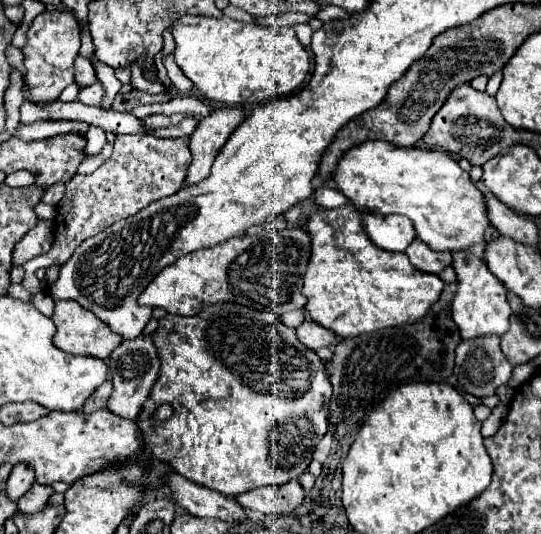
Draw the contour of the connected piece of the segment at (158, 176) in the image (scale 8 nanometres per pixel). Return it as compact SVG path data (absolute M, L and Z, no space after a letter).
M118 135L114 141L112 157L90 175L74 175L66 183L66 193L56 207L56 239L48 253L38 255L24 263L22 287L28 293L40 293L42 285L36 277L36 269L50 267L52 263L66 263L76 245L94 237L112 223L126 219L152 201L174 195L186 181L192 153L186 139L158 139L152 135Z

